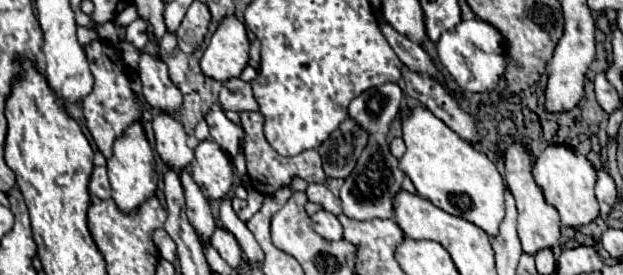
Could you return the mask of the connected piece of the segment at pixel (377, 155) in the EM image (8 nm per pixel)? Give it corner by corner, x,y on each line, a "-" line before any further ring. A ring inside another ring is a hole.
383,84
379,88
371,88
365,90
363,94
359,94
351,104
349,104
349,118
367,130
369,140
367,146
363,148
357,166
353,168
353,172
345,178
343,186
341,186
341,202
343,202
343,214
353,218
353,220
373,220
373,218
393,218
393,200
397,196
397,192
401,192
401,182
405,178
405,172
399,170
397,166
397,158
389,152
389,144
387,144
387,134
391,128
393,118
399,114
401,110
401,88
397,84
-
369,100
377,100
381,112
379,114
371,114
367,110
367,102

